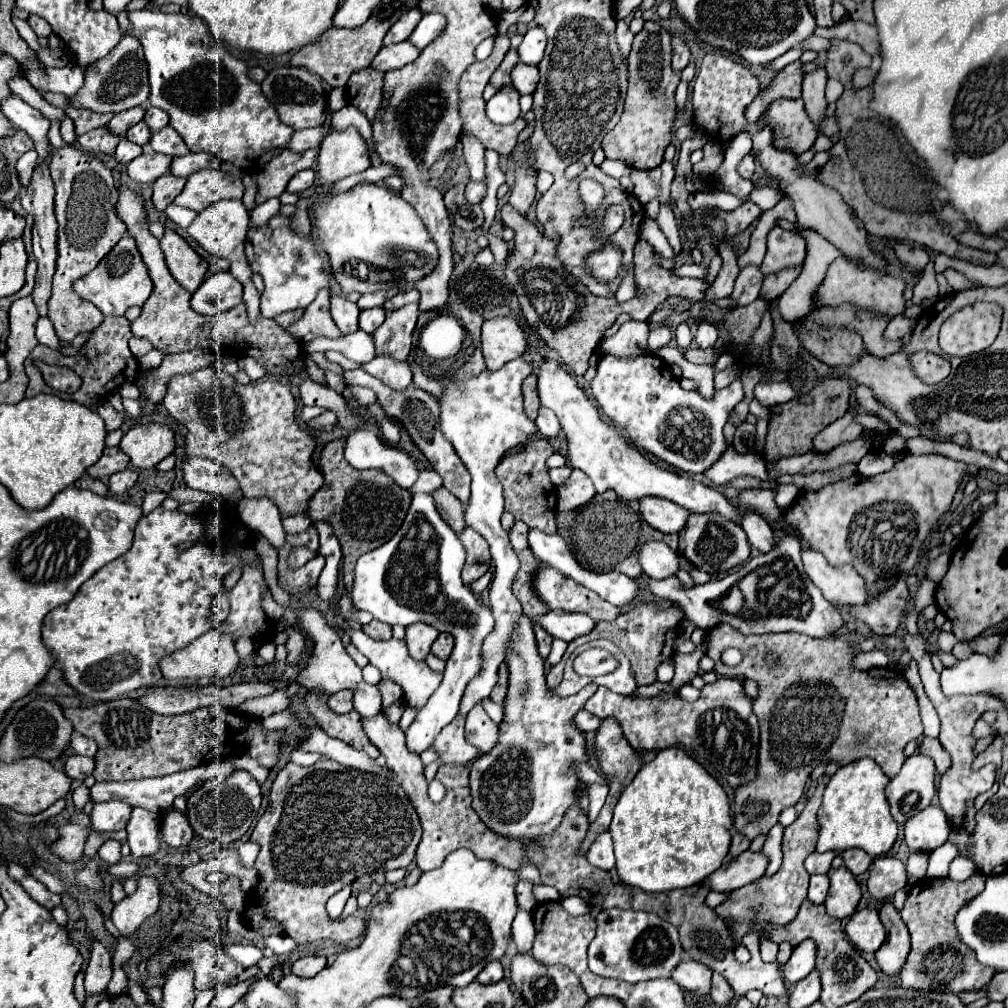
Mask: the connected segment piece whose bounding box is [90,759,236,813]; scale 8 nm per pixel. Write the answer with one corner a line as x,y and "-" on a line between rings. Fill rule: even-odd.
224,759
224,761
216,761
216,763
206,763
206,765
200,765
200,767
194,767
194,769
186,769
186,771
180,771
180,773
172,773
172,775
166,775
166,777
154,777
154,779
138,779
138,781
112,781
112,783
96,783
92,789
90,789
90,797
94,801
112,801
112,799
118,799
118,801
124,801
132,807
142,807
142,809
148,809
152,813
164,813
172,807
174,799
180,797
180,795
188,795
188,791
200,787
202,783
210,781
210,779
226,779
228,775
232,775
232,771
236,771
236,767
232,765
232,761

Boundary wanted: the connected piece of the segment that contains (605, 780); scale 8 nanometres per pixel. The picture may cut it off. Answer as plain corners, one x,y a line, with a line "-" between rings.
580,763
580,765
578,765
578,777
580,777
580,781
586,783
586,785
588,785
588,783
590,783
590,785
592,785
592,783
609,785
610,783
610,778
596,773
588,763

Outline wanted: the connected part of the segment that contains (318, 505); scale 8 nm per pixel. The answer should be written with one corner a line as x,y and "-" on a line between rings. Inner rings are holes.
334,439
322,449
320,469
324,475
324,485
312,497
308,515
312,521
326,519
332,523
344,553
344,585
346,589
350,589
358,557
366,551
372,551
374,547
384,545
400,529
412,499
408,489
396,485
396,481
388,479
388,475
384,475
382,471
358,471
352,465
348,465
344,459
344,439

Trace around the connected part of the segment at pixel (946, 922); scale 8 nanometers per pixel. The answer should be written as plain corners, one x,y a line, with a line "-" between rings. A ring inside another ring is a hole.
974,875
972,879
964,881
964,883
958,883
958,881
952,881
948,877
944,879
920,879
912,885
910,893
908,893
908,899
906,899
906,905
902,909
902,921
906,923
908,931
910,931
910,937
912,937
912,951
908,955
908,961
904,965
904,969
900,971
900,985
902,987
912,987
912,989
922,989
922,991
952,991
952,993
962,993
962,991
978,991
982,987
988,985
988,981
994,977
996,969
994,967
984,967
978,963
976,959
976,953
964,945
960,941
960,937
956,935
956,927
954,927
954,917
956,917
956,911
960,911
960,907
964,907
964,903
970,903
970,899
974,899
980,891
984,889
984,879
980,875
-
952,945
964,945
964,957
956,957

